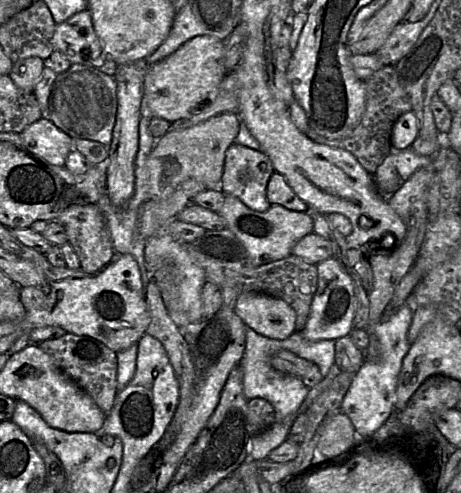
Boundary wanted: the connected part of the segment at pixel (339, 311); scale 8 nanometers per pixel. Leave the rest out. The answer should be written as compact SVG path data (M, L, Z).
M330 257L317 264L318 288L306 327L301 331L310 341L336 340L350 335L356 313L354 284L339 259Z

